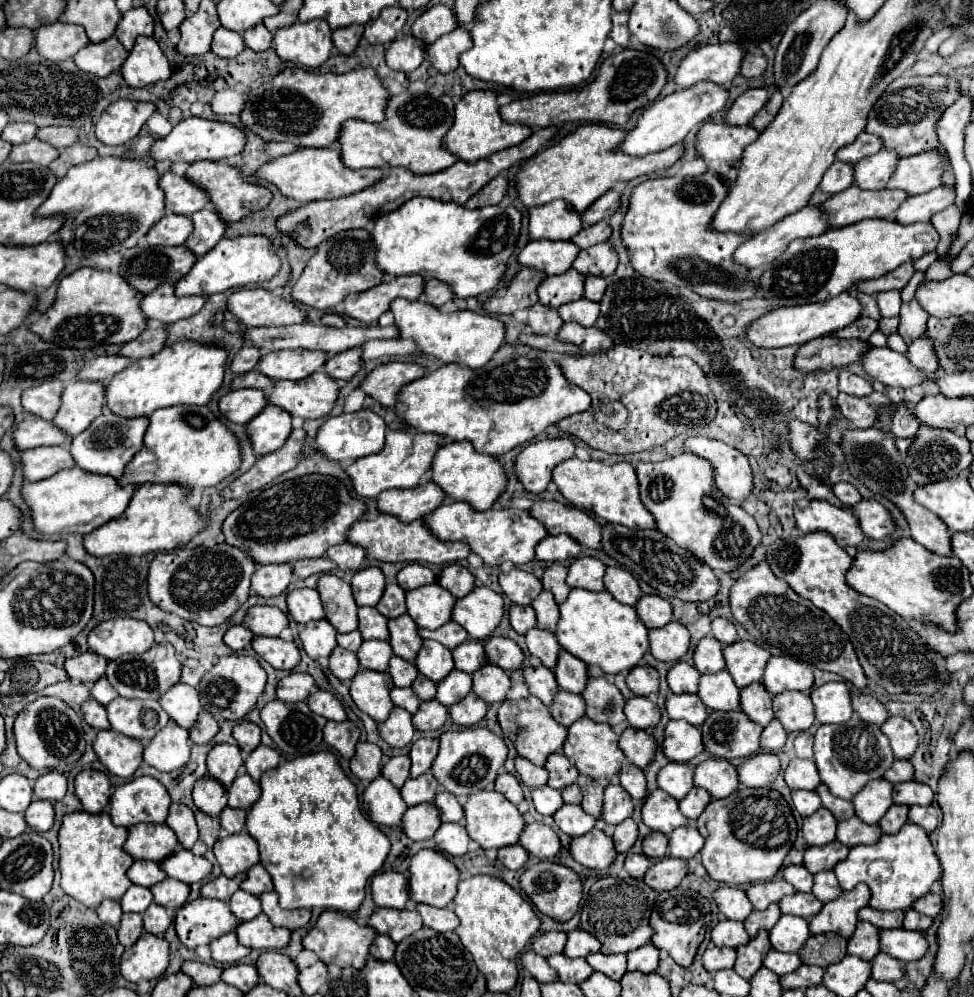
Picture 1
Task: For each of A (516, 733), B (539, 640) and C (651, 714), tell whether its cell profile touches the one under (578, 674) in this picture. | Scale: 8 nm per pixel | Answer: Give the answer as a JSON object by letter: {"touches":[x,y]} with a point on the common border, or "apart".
{"A":"apart","B":{"touches":[557,659]},"C":"apart"}

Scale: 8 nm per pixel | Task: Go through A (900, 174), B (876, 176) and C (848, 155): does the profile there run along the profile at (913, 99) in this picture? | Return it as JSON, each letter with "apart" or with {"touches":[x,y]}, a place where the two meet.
{"A":{"touches":[917,153]},"B":{"touches":[893,151]},"C":{"touches":[877,137]}}

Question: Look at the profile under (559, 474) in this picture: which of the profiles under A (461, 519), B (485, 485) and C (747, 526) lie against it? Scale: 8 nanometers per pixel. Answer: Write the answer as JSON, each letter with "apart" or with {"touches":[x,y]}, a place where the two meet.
{"A":"apart","B":"apart","C":{"touches":[640,499]}}

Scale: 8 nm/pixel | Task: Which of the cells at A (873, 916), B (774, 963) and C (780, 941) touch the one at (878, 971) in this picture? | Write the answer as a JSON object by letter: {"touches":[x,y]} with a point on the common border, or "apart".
{"A":"apart","B":"apart","C":"apart"}

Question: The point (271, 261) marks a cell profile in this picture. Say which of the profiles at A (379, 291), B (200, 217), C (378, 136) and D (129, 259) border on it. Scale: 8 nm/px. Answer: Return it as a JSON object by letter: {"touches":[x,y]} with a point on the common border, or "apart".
{"A":"apart","B":{"touches":[211,247]},"C":"apart","D":{"touches":[187,272]}}

